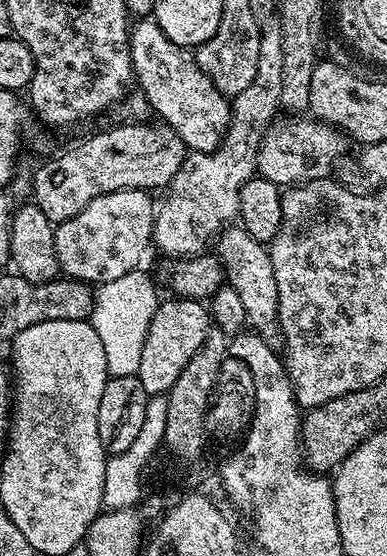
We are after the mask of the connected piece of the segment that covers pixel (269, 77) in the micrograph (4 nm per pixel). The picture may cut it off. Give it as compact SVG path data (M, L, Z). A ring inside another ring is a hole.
M267 23L262 29L262 37L260 38L260 62L256 65L256 78L252 78L252 86L248 86L248 90L240 90L238 96L233 97L230 106L230 125L226 127L226 132L222 136L222 142L214 149L213 152L190 152L184 158L184 162L180 166L180 170L176 170L176 174L170 180L168 185L168 192L172 195L167 198L163 204L159 203L156 208L156 215L154 217L154 235L152 237L153 247L159 248L164 255L170 256L169 258L185 258L188 256L196 256L207 251L206 243L213 241L231 222L238 220L238 198L240 190L244 186L244 182L248 182L256 174L258 166L258 149L262 147L262 135L267 128L270 127L272 119L279 113L280 110L280 77L282 68L284 67L284 50L280 47L280 30L277 23Z

